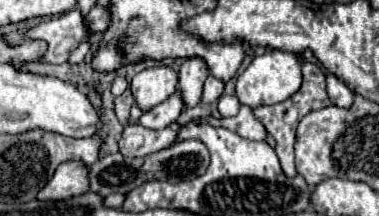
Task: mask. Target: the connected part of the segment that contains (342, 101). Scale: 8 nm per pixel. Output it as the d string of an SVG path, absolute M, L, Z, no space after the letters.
M334 74L326 76L326 92L328 92L328 98L332 100L332 104L336 104L340 108L352 106L352 92Z

